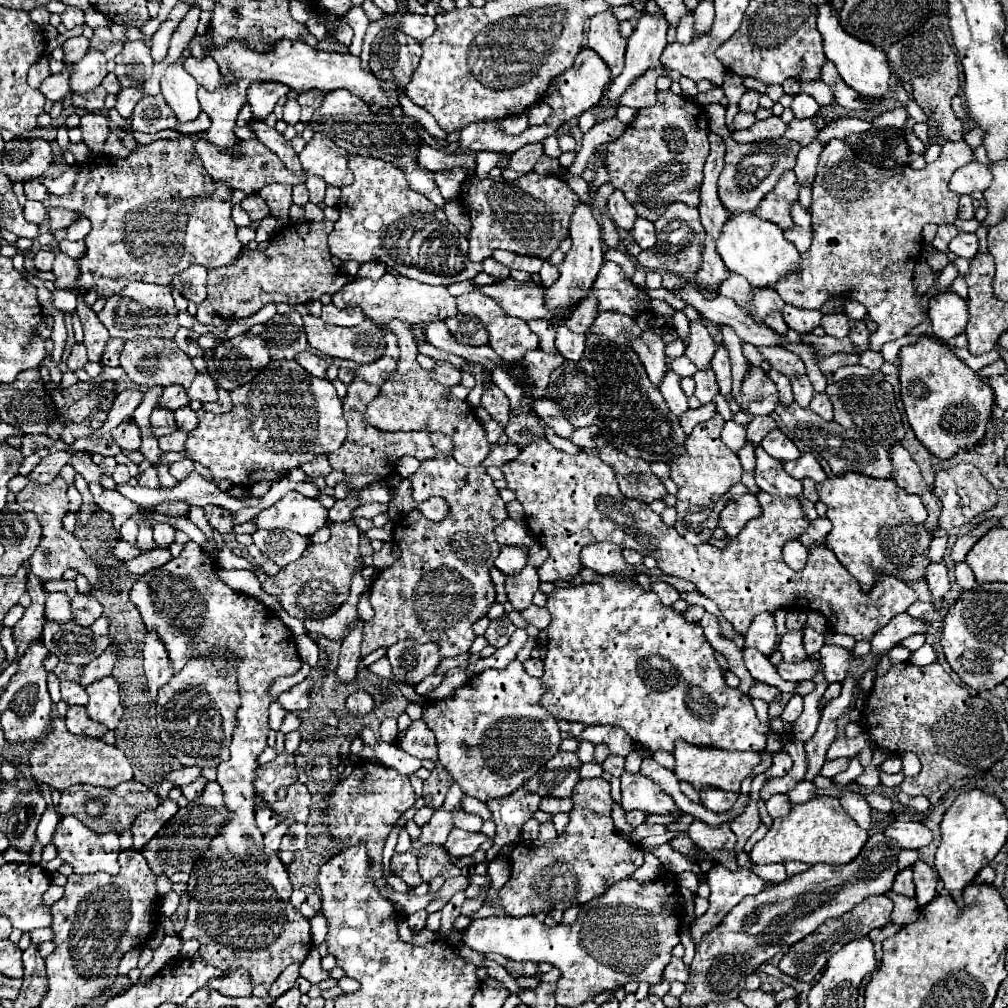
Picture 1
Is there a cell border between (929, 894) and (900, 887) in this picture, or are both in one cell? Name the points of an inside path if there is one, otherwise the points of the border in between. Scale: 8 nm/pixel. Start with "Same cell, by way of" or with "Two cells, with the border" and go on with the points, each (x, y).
Two cells, with the border (912, 867), (914, 872), (913, 880), (916, 888), (915, 897)

